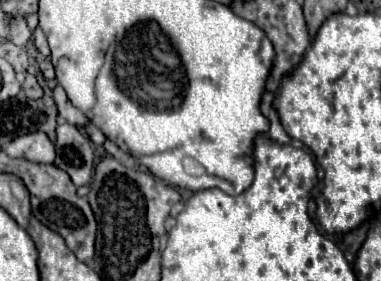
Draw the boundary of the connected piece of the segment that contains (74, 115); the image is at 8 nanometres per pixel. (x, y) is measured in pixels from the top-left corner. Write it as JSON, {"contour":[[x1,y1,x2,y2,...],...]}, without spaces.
{"contour":[[56,86,56,88,52,90,52,94,54,94,54,102,56,102,56,108,58,108,58,114,60,114,66,122,70,122,70,124,74,124,74,126,78,126,78,128,82,128,82,126,88,122,88,118,86,118,78,108,72,106,72,102,68,100,66,92,64,92,60,86]]}

